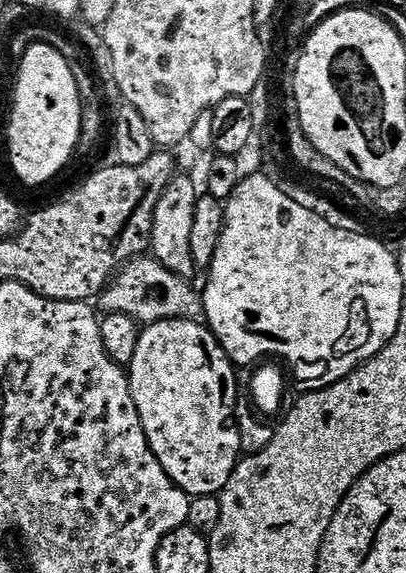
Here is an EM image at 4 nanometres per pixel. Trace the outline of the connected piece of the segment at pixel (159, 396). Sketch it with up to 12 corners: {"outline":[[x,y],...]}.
{"outline":[[203,322],[141,330],[128,384],[190,497],[241,458],[237,368]]}

